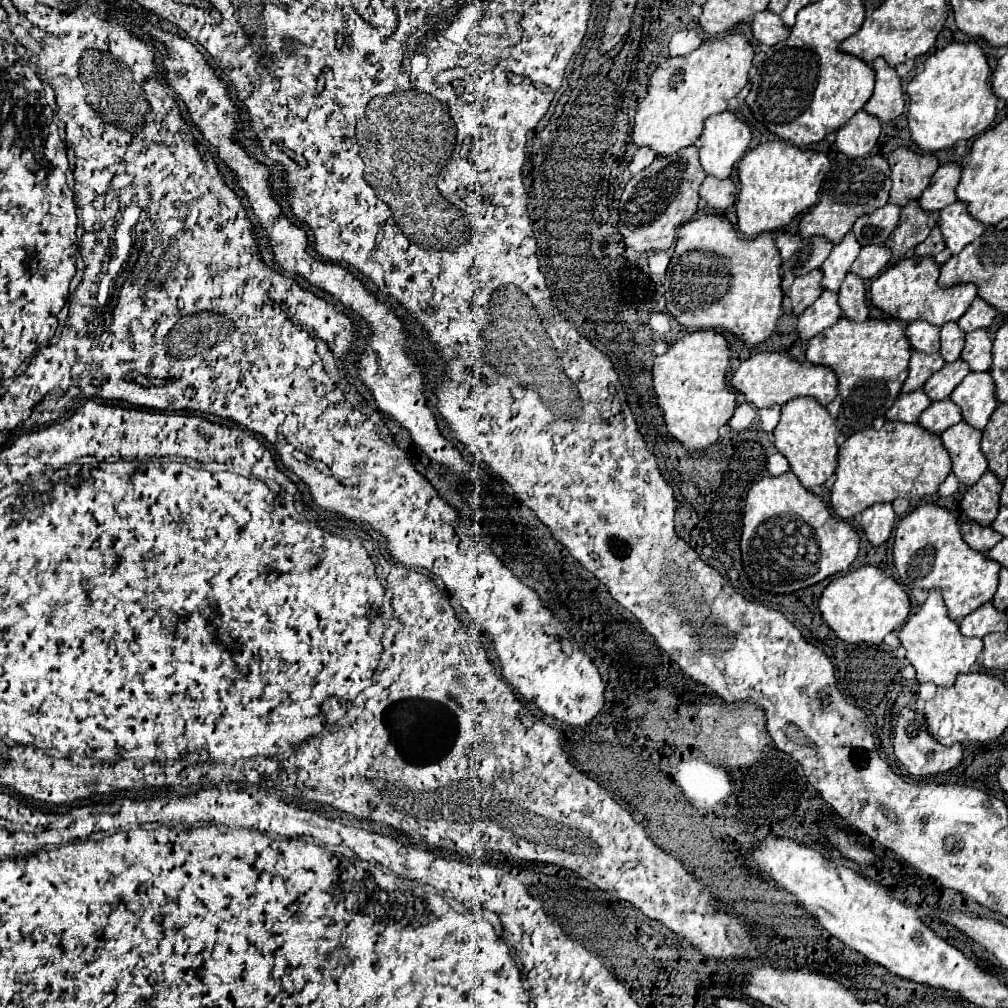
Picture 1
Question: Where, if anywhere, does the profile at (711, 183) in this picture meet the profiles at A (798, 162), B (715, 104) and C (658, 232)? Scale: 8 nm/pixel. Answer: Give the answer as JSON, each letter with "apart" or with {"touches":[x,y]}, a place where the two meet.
{"A":{"touches":[736,197]},"B":"apart","C":{"touches":[700,186]}}

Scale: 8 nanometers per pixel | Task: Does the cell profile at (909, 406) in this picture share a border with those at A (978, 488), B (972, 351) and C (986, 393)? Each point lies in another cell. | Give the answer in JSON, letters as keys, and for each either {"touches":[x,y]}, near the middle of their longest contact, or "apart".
{"A":"apart","B":"apart","C":"apart"}

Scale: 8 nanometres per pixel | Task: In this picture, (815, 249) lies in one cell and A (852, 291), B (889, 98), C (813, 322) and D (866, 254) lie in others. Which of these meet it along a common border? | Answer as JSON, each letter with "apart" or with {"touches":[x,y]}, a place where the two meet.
{"A":"apart","B":"apart","C":"apart","D":"apart"}

